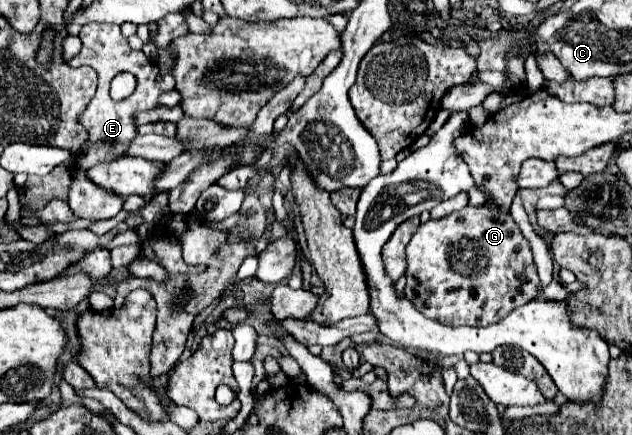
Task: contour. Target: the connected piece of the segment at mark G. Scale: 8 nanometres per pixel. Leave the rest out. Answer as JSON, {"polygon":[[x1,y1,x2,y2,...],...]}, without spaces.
{"polygon":[[464,207,452,211,440,219,428,219,418,227,414,237,406,247,408,271,406,271,406,299,428,319,444,325,474,325,486,327,500,323,510,311,538,297,538,273,532,261,530,243,514,223,510,215,500,215,500,211,488,211,486,207]]}

